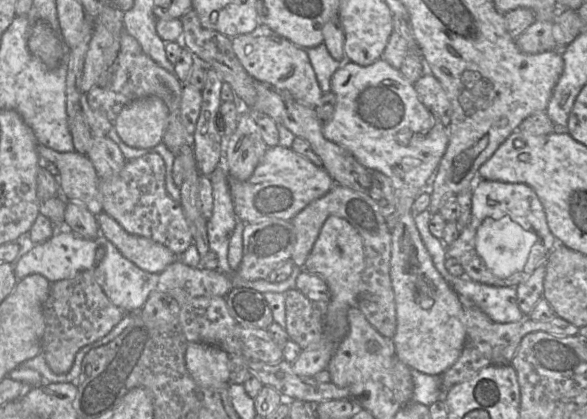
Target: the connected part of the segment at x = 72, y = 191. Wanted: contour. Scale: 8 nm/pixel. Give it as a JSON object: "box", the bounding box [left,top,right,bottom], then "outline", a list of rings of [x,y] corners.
{"box":[38,144,103,214],"outline":[[[38,144],[41,161],[51,161],[58,170],[60,191],[63,198],[80,202],[93,214],[103,212],[99,192],[99,176],[86,155],[73,152],[57,152]]]}

